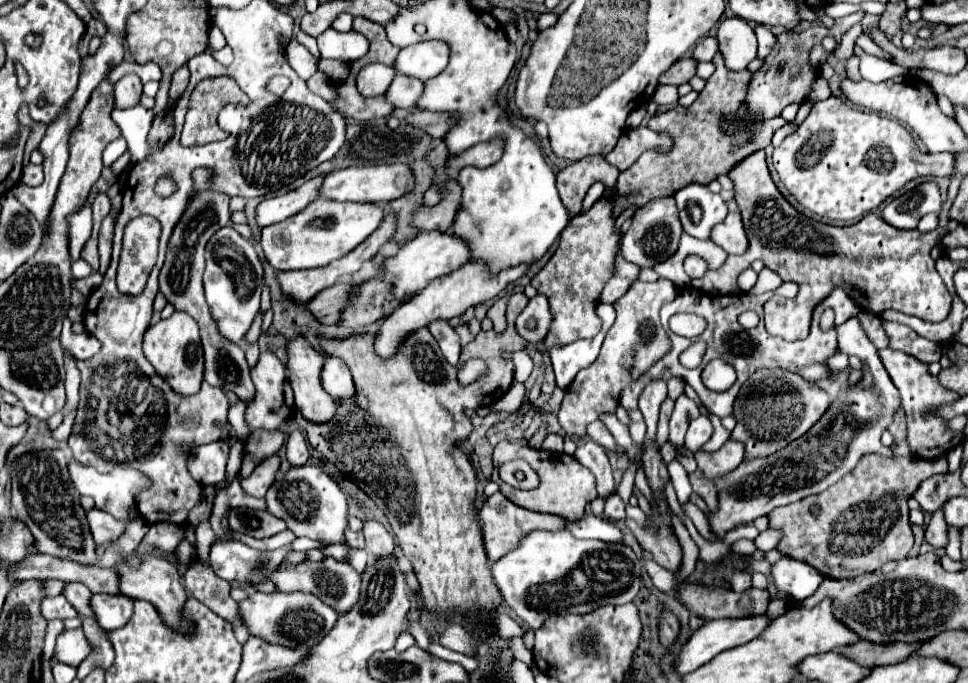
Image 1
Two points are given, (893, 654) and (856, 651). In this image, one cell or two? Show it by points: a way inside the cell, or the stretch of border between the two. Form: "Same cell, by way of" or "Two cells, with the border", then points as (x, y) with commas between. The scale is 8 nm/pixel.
Same cell, by way of (874, 655)

